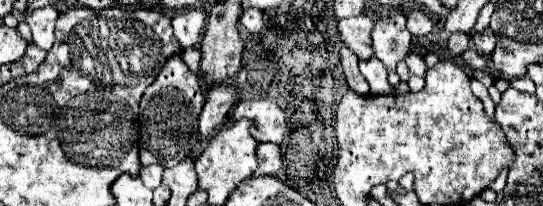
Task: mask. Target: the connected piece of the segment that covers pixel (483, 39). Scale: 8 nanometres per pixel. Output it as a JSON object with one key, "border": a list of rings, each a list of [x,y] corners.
{"border":[[[485,28],[483,32],[477,32],[477,34],[473,36],[475,48],[477,48],[481,54],[485,54],[485,56],[489,56],[489,54],[493,52],[495,42],[497,42],[497,38],[495,38],[495,34],[493,34],[491,28]]]}

